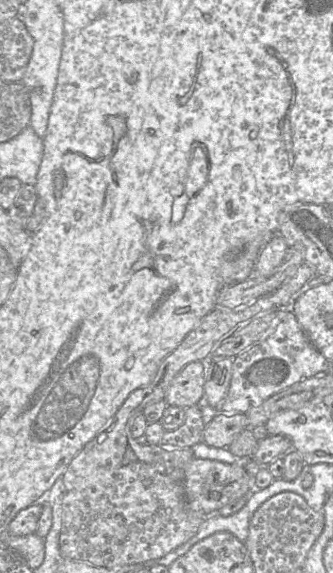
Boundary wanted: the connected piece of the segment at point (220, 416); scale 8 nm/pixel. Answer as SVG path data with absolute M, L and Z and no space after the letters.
M218 413L205 425L202 442L216 448L227 448L245 429L247 429L246 414Z

